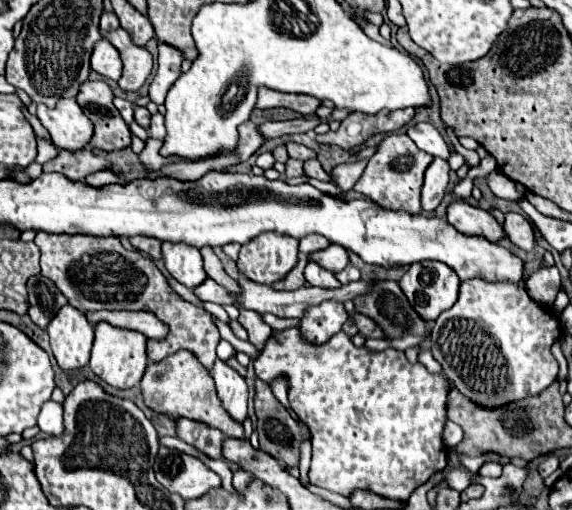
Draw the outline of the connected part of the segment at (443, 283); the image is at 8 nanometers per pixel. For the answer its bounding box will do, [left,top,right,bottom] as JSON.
[399,261,461,321]

